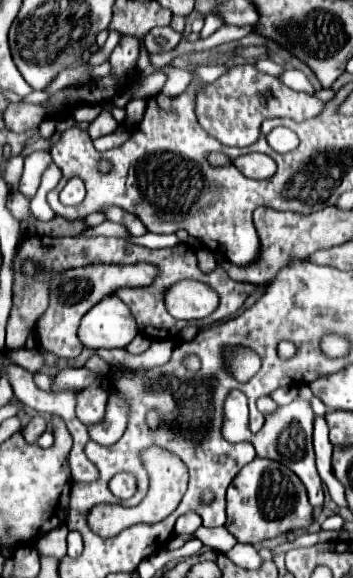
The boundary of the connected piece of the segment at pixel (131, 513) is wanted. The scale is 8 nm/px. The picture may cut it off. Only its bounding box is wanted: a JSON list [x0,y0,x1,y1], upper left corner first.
[87,447,189,537]

